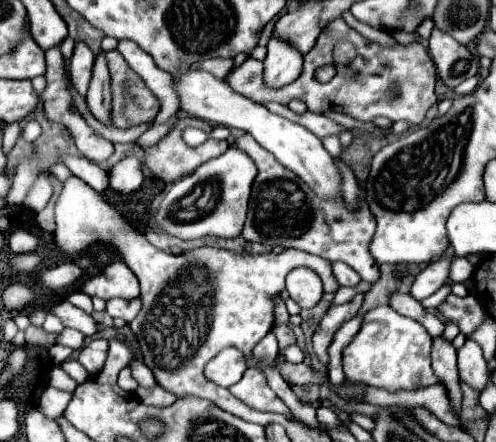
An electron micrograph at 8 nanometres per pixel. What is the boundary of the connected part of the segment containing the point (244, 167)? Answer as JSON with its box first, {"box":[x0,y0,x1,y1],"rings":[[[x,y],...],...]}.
{"box":[153,147,257,241],"rings":[[[229,147],[223,155],[203,163],[195,173],[179,179],[163,197],[159,213],[153,217],[155,225],[171,237],[191,241],[203,237],[235,239],[241,235],[251,183],[257,173],[255,163],[237,147]]]}

